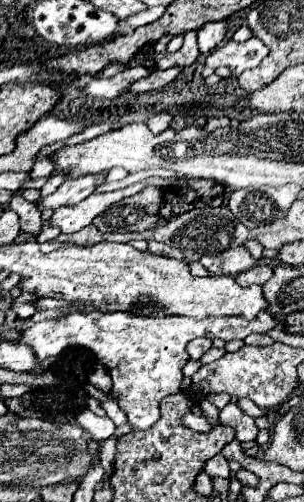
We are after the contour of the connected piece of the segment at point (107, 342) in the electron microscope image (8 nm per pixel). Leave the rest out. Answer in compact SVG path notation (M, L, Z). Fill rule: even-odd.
M69 312L59 320L49 320L49 322L39 322L29 326L25 332L21 332L21 338L17 340L17 344L25 344L29 348L33 348L35 356L39 362L43 362L45 358L57 356L61 354L61 350L65 350L67 346L81 346L85 350L91 350L95 354L95 358L99 362L105 364L105 368L109 368L109 374L113 378L113 394L119 398L119 406L127 412L129 424L135 430L147 430L149 426L153 426L159 420L159 402L169 396L169 394L177 394L181 392L181 380L183 380L183 366L189 359L186 352L186 346L199 336L205 338L221 338L221 340L237 340L237 338L247 338L253 332L265 334L267 330L275 328L277 320L271 314L259 314L255 320L245 320L245 318L237 318L237 316L225 316L225 318L187 318L187 316L165 316L165 318L141 318L135 314L81 314L81 312Z

